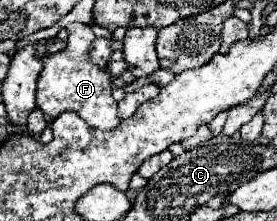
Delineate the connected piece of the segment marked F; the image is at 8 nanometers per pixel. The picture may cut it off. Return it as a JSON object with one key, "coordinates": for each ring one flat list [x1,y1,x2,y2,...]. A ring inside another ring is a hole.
{"coordinates":[[73,22,67,27,69,34,66,51,56,55,46,55,42,59,42,71,37,82,37,107,48,119,56,119,64,111,78,113,88,125,108,131,114,129,120,119,116,111,116,101,110,89,110,75,94,65,89,58,89,51,95,35,90,25]]}

